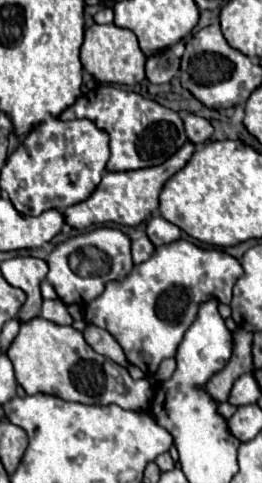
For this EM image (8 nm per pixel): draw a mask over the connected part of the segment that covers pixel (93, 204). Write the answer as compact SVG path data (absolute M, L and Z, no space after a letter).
M186 143L176 155L172 155L166 163L162 163L158 167L122 171L122 173L104 173L102 183L94 189L94 195L90 195L90 199L76 203L74 207L68 207L64 211L66 223L74 229L86 229L96 223L116 223L116 225L126 225L126 227L140 225L142 221L146 221L148 215L152 215L152 211L158 209L158 195L160 195L164 183L186 165L192 151L194 151L194 145Z

